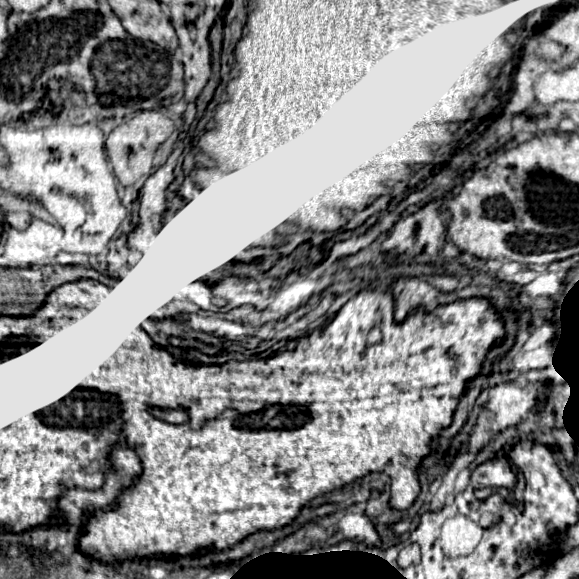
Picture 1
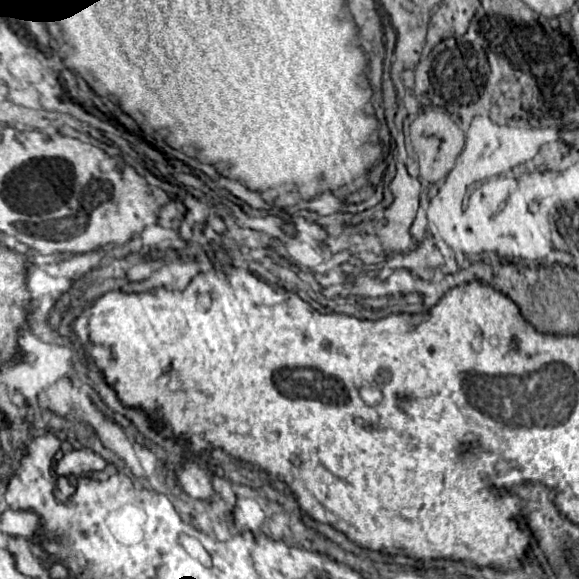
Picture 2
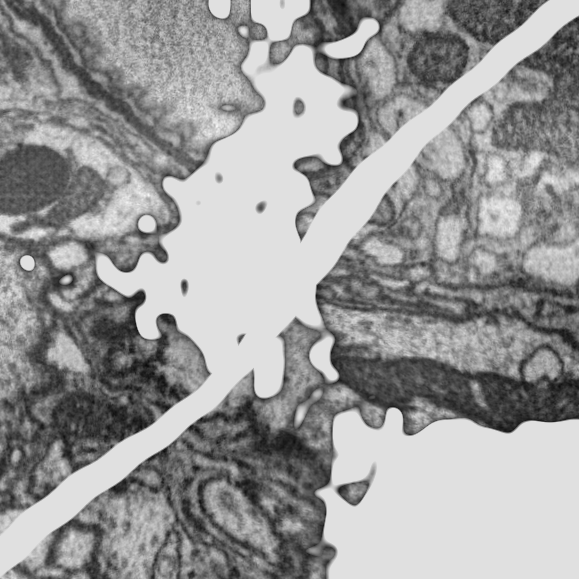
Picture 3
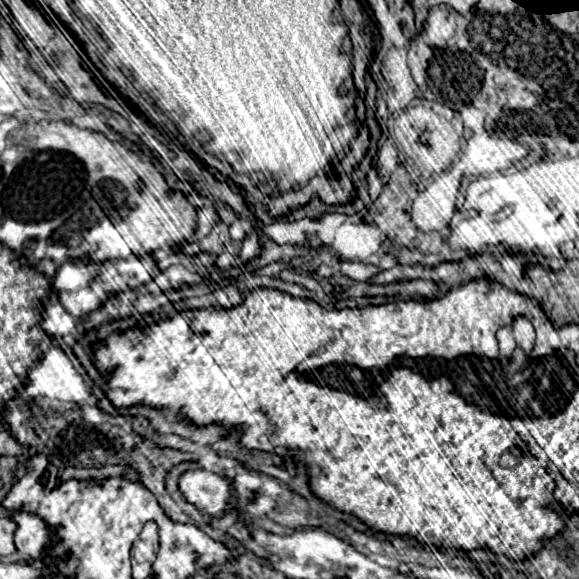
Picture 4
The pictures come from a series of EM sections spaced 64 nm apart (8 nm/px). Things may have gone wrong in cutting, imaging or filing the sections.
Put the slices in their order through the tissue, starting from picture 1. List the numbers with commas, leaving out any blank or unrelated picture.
1, 2, 4, 3

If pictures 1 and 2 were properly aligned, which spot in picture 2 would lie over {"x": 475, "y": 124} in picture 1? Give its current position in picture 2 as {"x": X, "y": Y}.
{"x": 110, "y": 117}

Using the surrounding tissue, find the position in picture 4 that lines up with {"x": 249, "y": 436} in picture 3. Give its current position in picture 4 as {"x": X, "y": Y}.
{"x": 246, "y": 432}

